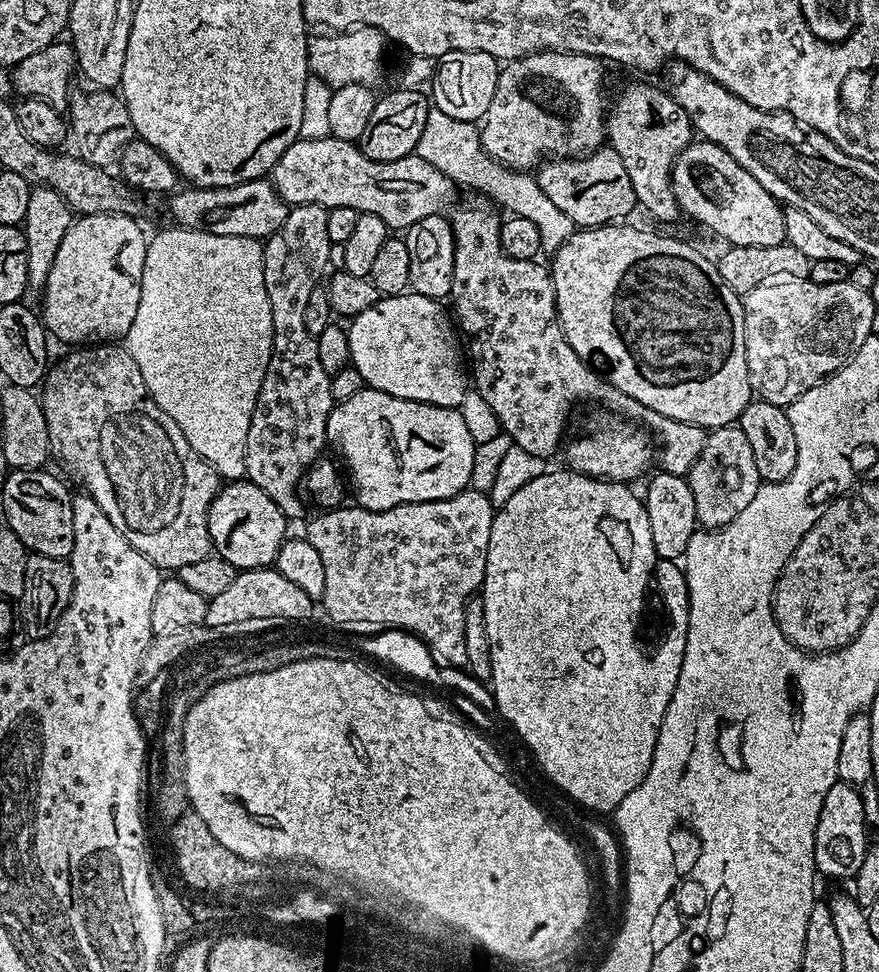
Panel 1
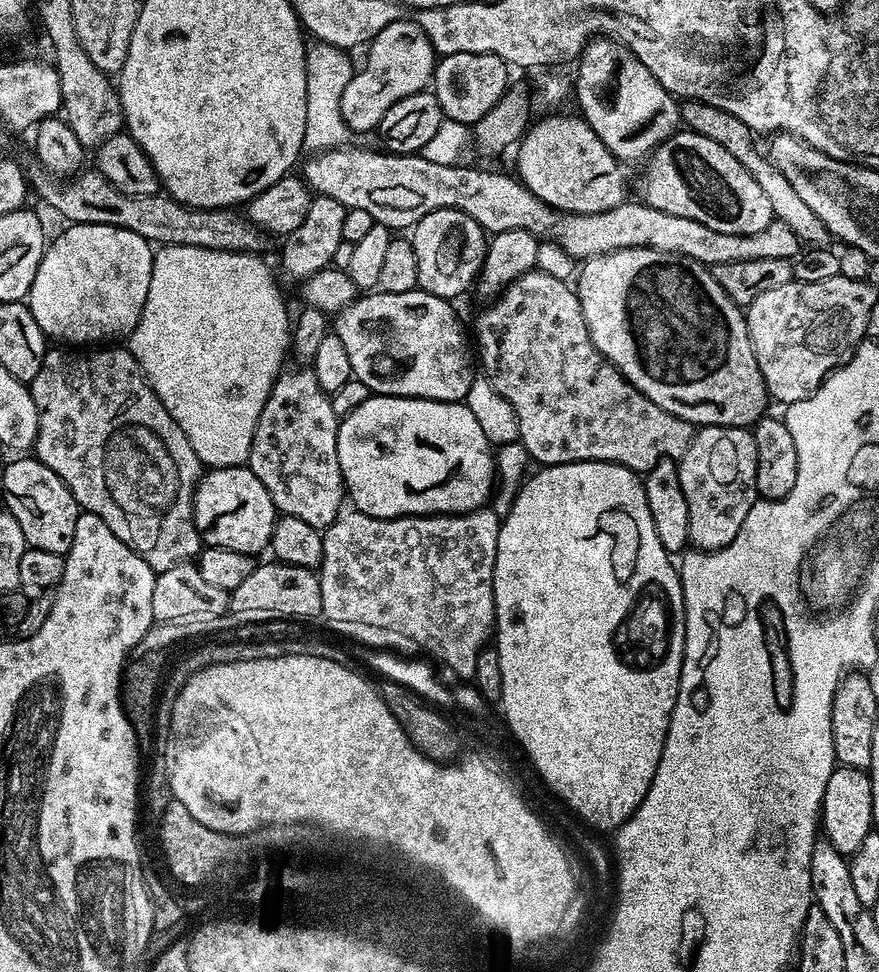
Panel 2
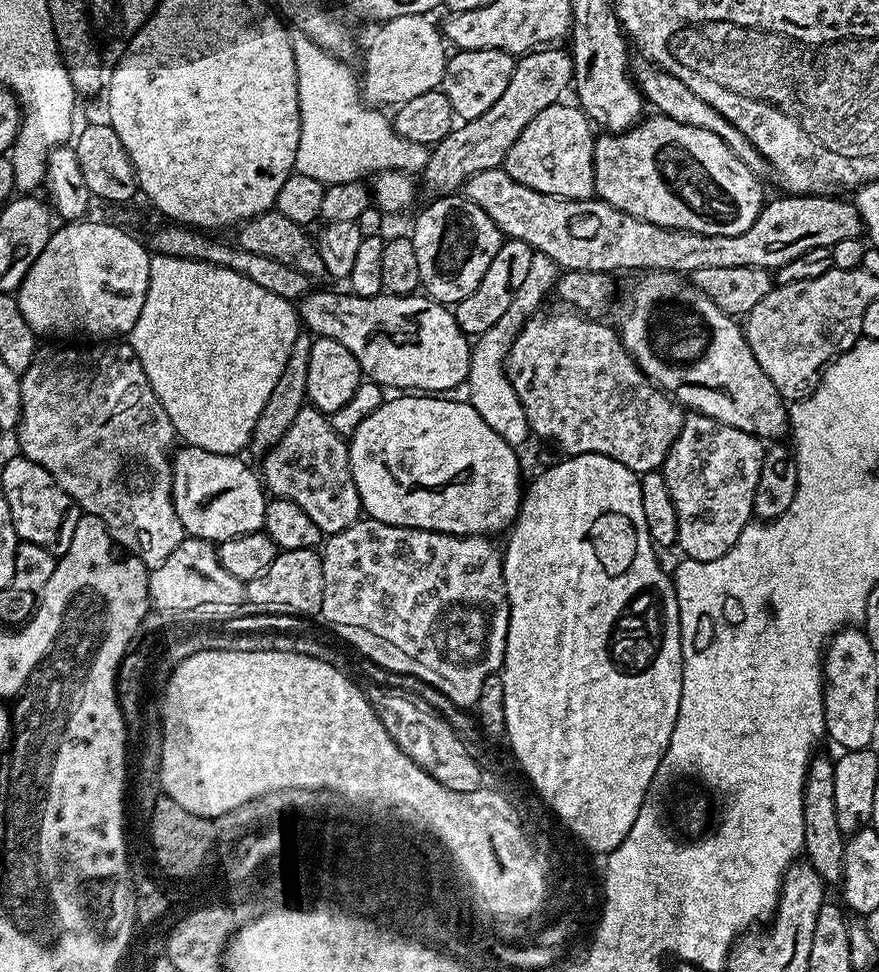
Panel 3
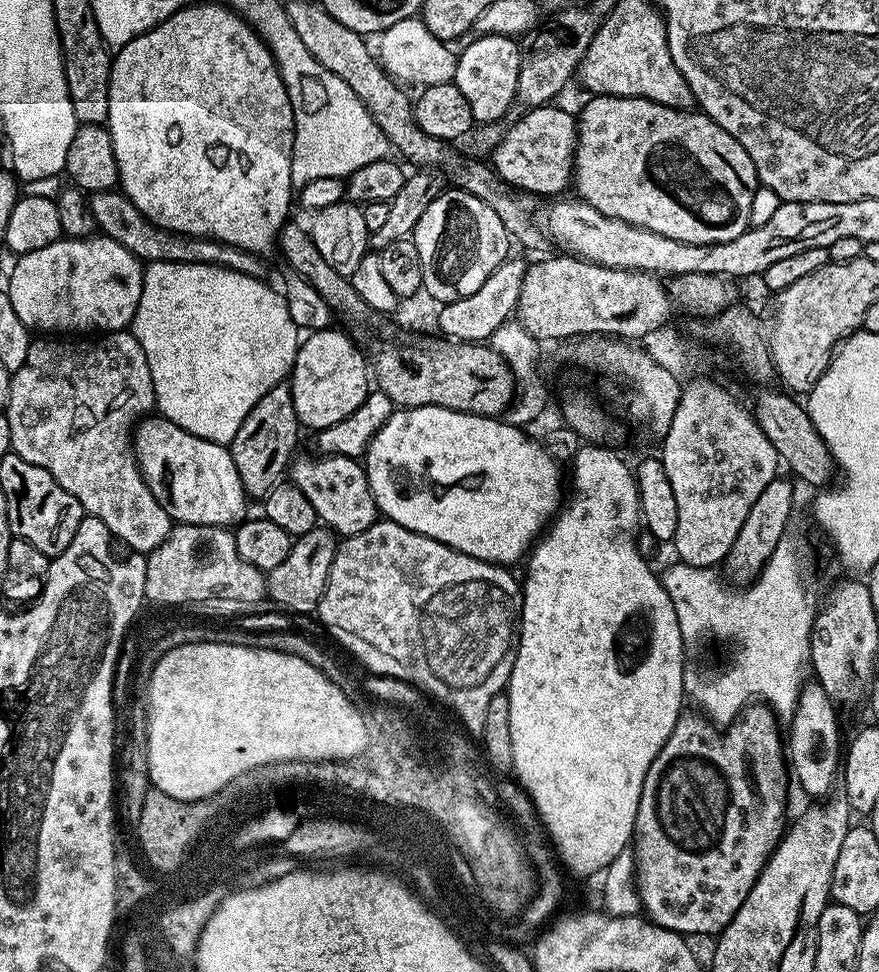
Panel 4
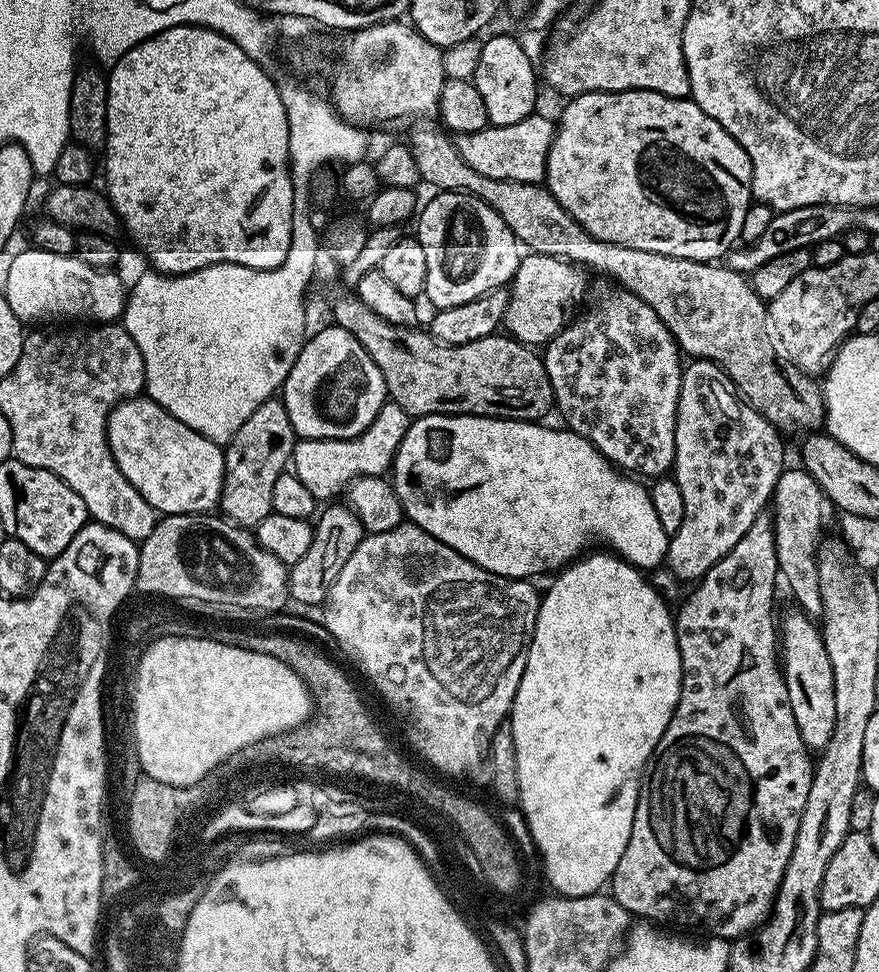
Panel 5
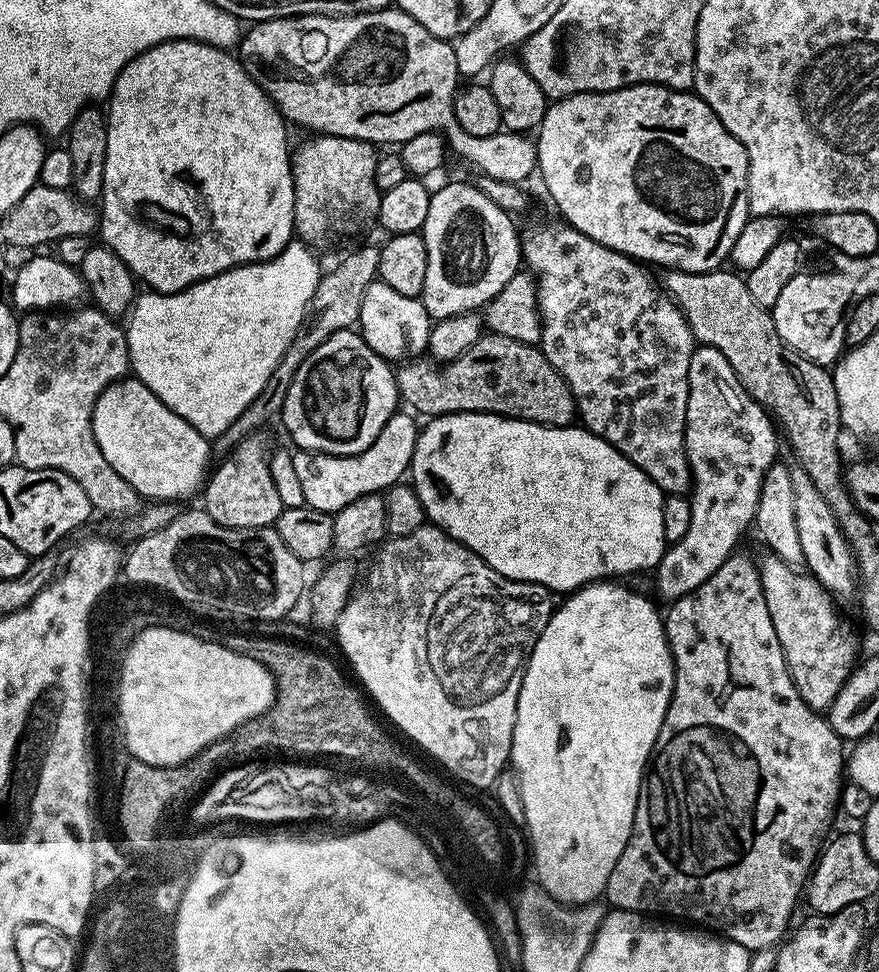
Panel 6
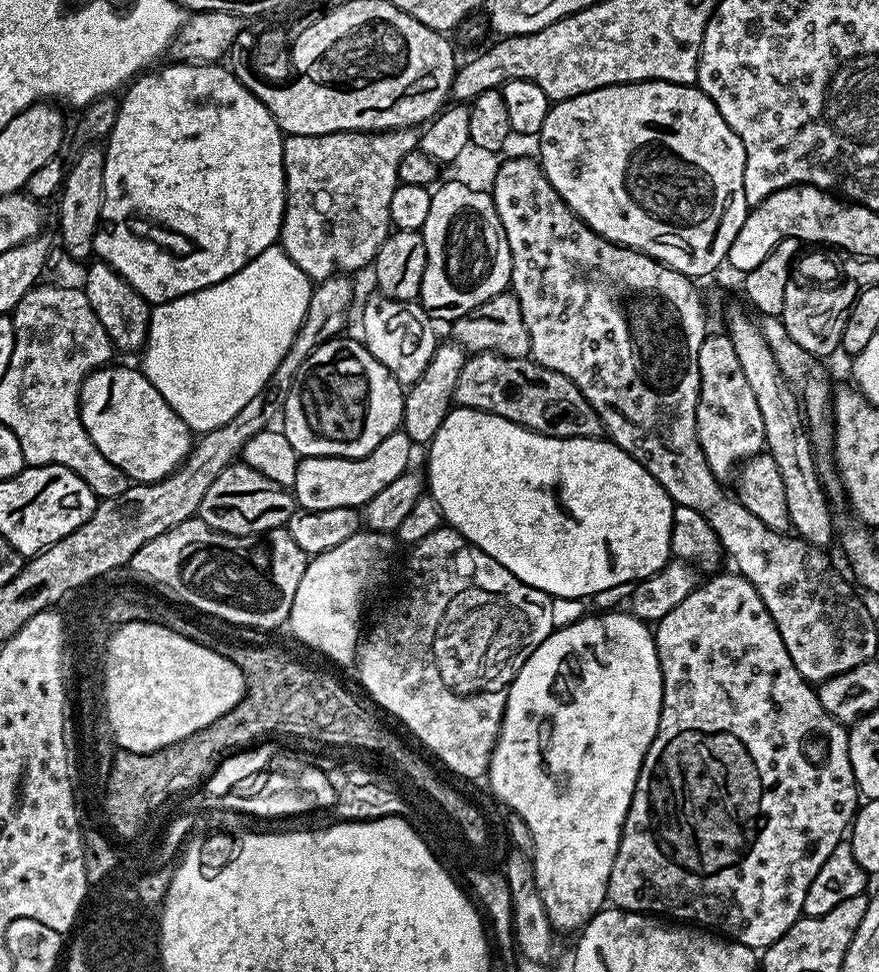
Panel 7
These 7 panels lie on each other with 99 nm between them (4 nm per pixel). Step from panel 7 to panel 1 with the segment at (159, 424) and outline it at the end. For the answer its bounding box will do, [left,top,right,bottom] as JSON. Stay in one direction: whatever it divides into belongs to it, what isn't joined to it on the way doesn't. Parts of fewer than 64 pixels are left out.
[208,478,289,570]

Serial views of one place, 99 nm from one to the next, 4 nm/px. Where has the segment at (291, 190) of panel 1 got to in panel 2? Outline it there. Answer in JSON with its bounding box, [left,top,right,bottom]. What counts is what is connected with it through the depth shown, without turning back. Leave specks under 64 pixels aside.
[302,146,801,266]

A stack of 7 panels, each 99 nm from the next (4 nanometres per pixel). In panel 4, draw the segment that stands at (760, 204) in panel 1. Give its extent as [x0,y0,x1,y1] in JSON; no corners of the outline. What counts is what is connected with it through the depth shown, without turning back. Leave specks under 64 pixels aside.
[572,96,758,244]

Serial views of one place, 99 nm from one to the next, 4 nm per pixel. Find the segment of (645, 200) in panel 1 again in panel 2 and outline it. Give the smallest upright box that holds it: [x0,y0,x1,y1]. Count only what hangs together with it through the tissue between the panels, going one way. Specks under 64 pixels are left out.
[574,38,681,162]

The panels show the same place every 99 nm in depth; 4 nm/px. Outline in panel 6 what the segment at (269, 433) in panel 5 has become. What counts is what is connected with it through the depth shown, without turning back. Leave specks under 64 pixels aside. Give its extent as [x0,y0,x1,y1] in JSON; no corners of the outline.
[202,434,285,528]

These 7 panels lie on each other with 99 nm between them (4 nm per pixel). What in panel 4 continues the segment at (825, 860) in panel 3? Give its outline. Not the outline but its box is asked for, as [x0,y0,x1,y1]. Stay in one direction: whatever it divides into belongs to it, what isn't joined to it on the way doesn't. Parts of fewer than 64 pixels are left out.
[786,682,842,798]

